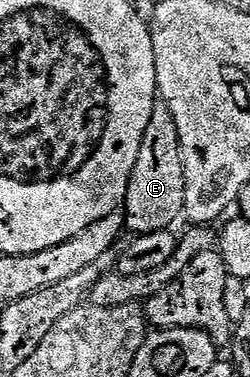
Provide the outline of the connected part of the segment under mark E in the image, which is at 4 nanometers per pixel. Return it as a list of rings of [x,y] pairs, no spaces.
[[[158,104],[152,112],[152,120],[148,120],[148,128],[140,144],[140,156],[128,184],[124,203],[124,226],[134,236],[169,230],[178,217],[183,217],[185,209],[186,181],[176,120],[168,107]]]

